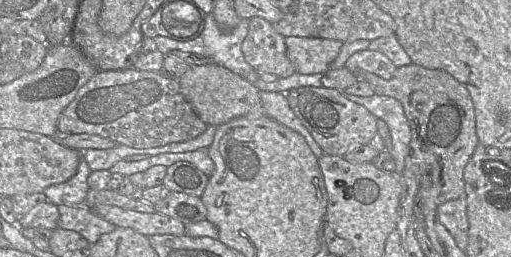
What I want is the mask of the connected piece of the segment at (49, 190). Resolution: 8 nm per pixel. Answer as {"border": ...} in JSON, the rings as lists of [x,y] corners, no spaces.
{"border":[[[81,158],[77,172],[66,182],[47,187],[43,194],[56,206],[83,206],[86,202],[88,184],[87,180],[91,170],[87,162]]]}

